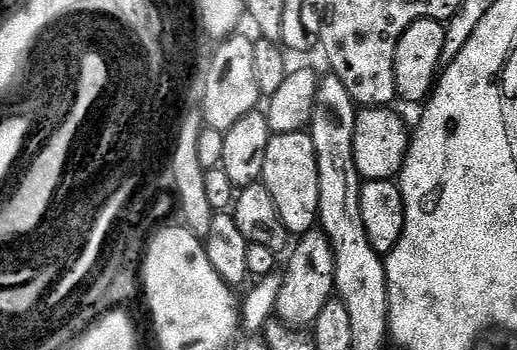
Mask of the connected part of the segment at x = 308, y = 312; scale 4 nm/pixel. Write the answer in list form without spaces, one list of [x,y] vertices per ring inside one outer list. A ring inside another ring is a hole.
[[[314,229],[300,236],[292,248],[293,256],[289,259],[289,265],[284,266],[283,287],[279,292],[276,308],[276,318],[282,319],[288,327],[298,329],[312,328],[315,317],[323,310],[330,299],[334,298],[335,288],[335,257],[329,244],[329,238],[324,231]],[[297,243],[297,248],[296,247]]]

